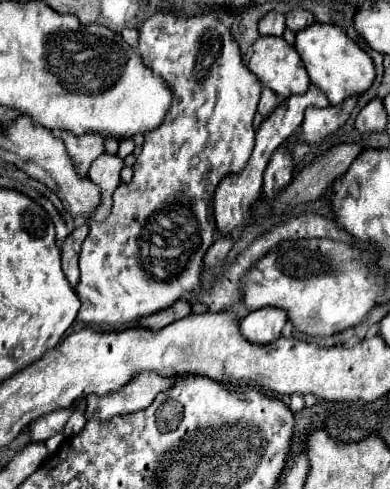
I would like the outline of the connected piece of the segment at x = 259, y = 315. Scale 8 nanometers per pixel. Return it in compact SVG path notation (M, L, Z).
M262 307L262 309L250 311L240 321L240 331L248 341L256 345L268 345L282 335L282 327L286 325L286 321L288 317L284 309Z

